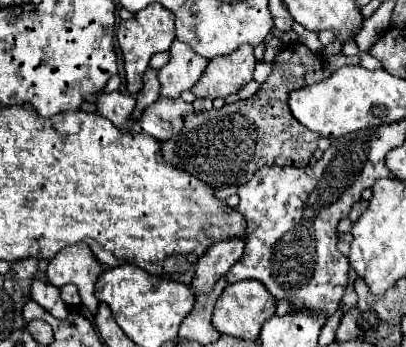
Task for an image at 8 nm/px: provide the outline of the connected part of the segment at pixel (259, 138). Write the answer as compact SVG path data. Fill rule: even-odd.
M303 43L287 45L275 57L275 67L263 87L249 99L233 105L225 103L221 109L193 111L185 115L185 127L179 135L161 143L163 159L189 175L195 175L209 187L229 187L247 183L257 169L265 165L305 167L317 149L319 135L295 123L287 99L289 93L305 85L305 73L323 67L323 59L309 51Z

